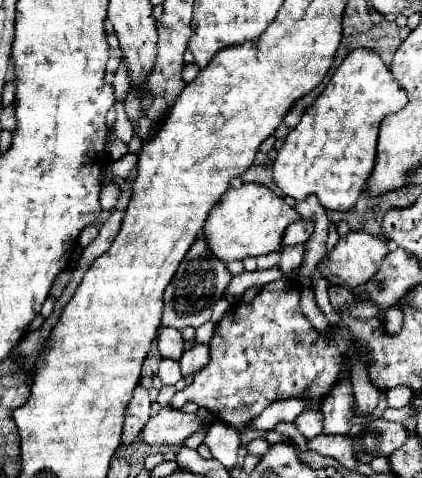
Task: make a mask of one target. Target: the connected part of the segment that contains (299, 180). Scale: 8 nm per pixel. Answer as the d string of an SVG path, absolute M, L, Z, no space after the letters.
M370 49L352 51L342 65L332 75L324 93L316 99L316 103L304 113L302 121L288 133L284 139L284 147L278 151L278 159L274 161L272 181L282 189L284 195L302 201L308 195L316 195L324 209L332 211L348 211L356 205L364 185L372 173L376 159L376 139L380 121L400 111L406 105L406 93L394 83L390 69L382 63L382 59Z

